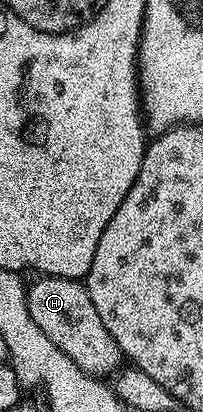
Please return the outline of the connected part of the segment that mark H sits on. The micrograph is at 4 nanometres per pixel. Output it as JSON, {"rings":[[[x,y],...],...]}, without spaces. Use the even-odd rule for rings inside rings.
{"rings":[[[56,277],[34,279],[37,280],[28,284],[25,296],[27,297],[27,309],[31,313],[35,325],[39,325],[39,329],[43,329],[43,333],[47,333],[47,337],[51,337],[54,345],[64,355],[71,357],[71,361],[75,361],[75,365],[79,365],[79,369],[83,369],[94,377],[112,376],[122,366],[123,356],[115,337],[111,337],[111,333],[107,333],[107,325],[103,325],[103,321],[99,318],[99,312],[95,310],[95,304],[91,302],[91,293],[87,293],[84,282],[80,279],[59,279]]]}

